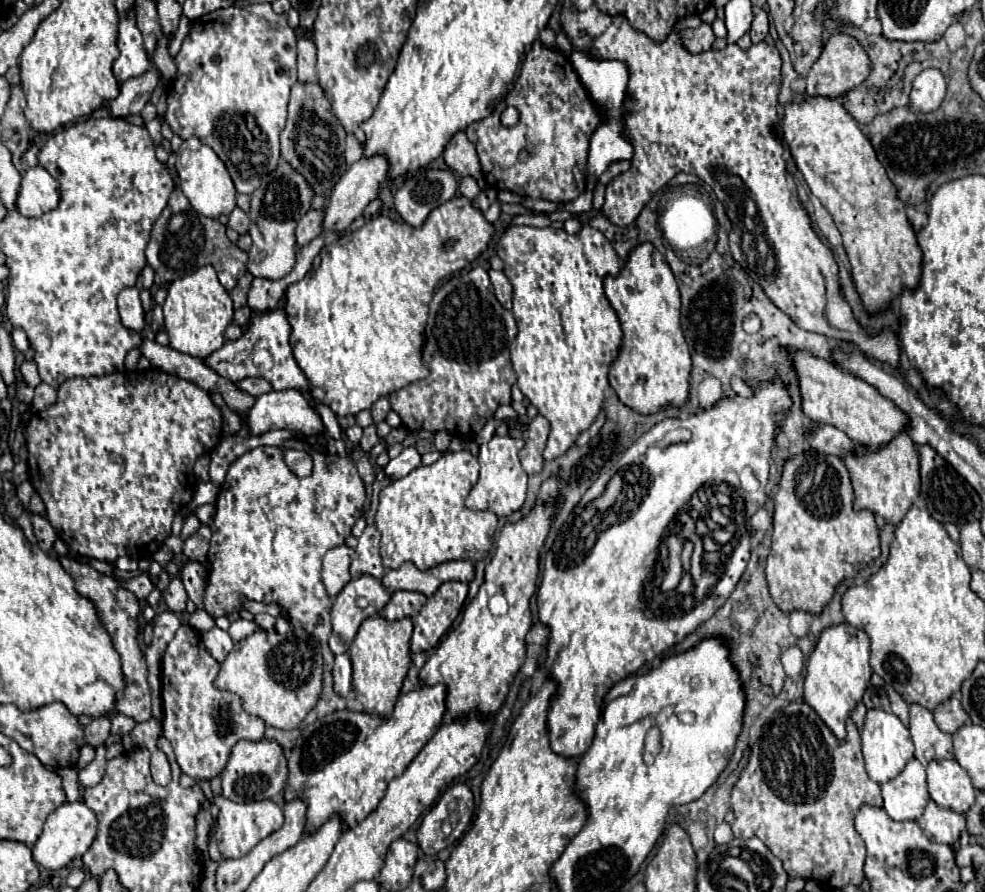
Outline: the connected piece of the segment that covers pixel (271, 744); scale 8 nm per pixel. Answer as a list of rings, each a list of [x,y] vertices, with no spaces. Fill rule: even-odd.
[[[266,737],[260,741],[242,739],[232,749],[230,761],[222,771],[222,795],[236,803],[276,799],[284,791],[286,781],[288,781],[288,759],[278,741]]]

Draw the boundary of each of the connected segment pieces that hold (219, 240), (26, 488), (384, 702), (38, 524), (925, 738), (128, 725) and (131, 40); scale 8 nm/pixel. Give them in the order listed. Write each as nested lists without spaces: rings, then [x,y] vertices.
[[[176,189],[168,199],[166,209],[152,227],[152,239],[146,247],[146,261],[154,269],[154,283],[158,287],[168,287],[174,279],[190,275],[204,265],[212,265],[220,277],[222,287],[226,291],[232,291],[236,281],[246,273],[248,253],[226,237],[226,227],[218,219],[200,217],[190,207],[184,193]]]
[[[25,481],[17,487],[16,496],[22,504],[29,504],[31,496],[35,493],[35,489],[30,481]]]
[[[380,615],[368,617],[350,645],[350,661],[352,661],[352,687],[356,699],[364,705],[364,711],[370,715],[388,717],[394,711],[398,701],[402,681],[410,667],[410,635],[412,635],[412,619],[402,621],[386,621]]]
[[[36,513],[30,515],[30,521],[34,525],[34,535],[38,539],[38,545],[44,551],[52,551],[52,545],[54,545],[54,539],[56,539],[56,531],[52,529],[52,525],[44,517],[40,517]]]
[[[910,705],[910,735],[916,745],[916,759],[928,765],[932,759],[954,759],[952,735],[938,729],[932,711],[922,705]]]
[[[112,715],[112,733],[114,735],[126,735],[136,727],[136,721],[128,715]]]
[[[130,7],[126,15],[120,19],[120,35],[118,35],[120,55],[114,61],[114,75],[122,83],[126,79],[138,77],[150,69],[150,61],[144,49],[142,33],[136,25],[136,11]]]

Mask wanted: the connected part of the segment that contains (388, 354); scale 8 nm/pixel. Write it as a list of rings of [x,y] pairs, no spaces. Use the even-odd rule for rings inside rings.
[[[458,195],[458,197],[452,197],[448,203],[442,203],[440,207],[436,207],[428,215],[424,225],[418,227],[418,229],[416,227],[410,229],[408,223],[396,223],[390,217],[378,215],[378,217],[370,219],[362,229],[358,229],[358,231],[354,231],[354,233],[350,233],[346,237],[340,237],[338,241],[322,247],[320,263],[318,263],[318,257],[316,257],[312,271],[302,281],[290,285],[288,291],[286,291],[286,315],[288,315],[288,321],[292,325],[290,343],[292,343],[294,357],[296,357],[298,365],[300,365],[300,369],[310,379],[310,395],[320,399],[322,403],[326,403],[338,417],[346,417],[346,415],[358,415],[362,409],[370,409],[376,399],[386,397],[396,389],[402,389],[402,387],[406,387],[410,383],[414,383],[414,381],[420,381],[420,379],[428,377],[430,371],[428,371],[428,367],[424,367],[422,347],[424,345],[424,327],[426,327],[426,319],[428,319],[428,303],[430,303],[430,299],[434,295],[434,289],[436,289],[436,285],[438,285],[438,281],[442,277],[446,277],[446,275],[450,275],[454,271],[460,271],[468,263],[472,263],[488,247],[488,243],[492,239],[492,233],[494,233],[492,223],[486,221],[484,213],[478,207],[474,207],[474,201]]]

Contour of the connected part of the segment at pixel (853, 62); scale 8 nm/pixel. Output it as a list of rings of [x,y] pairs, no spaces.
[[[844,33],[832,35],[826,41],[820,59],[812,65],[812,69],[806,77],[806,95],[810,95],[810,97],[824,95],[824,97],[832,97],[832,99],[842,97],[848,91],[852,91],[854,87],[858,87],[868,77],[870,69],[872,69],[872,61],[868,59],[868,53],[864,51],[864,47],[860,47],[858,39],[852,39],[850,35],[844,35]]]

